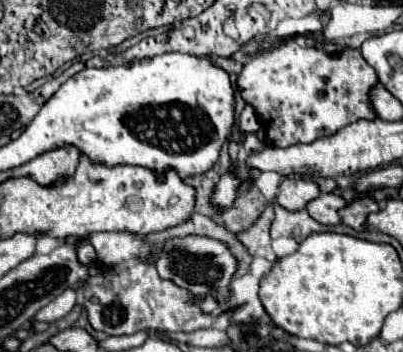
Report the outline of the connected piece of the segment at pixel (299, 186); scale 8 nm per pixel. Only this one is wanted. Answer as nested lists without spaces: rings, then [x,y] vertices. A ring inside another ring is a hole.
[[[284,178],[280,184],[280,192],[276,196],[276,202],[282,208],[286,208],[288,212],[298,212],[298,210],[304,210],[308,206],[308,202],[318,196],[320,196],[320,190],[314,182]]]

